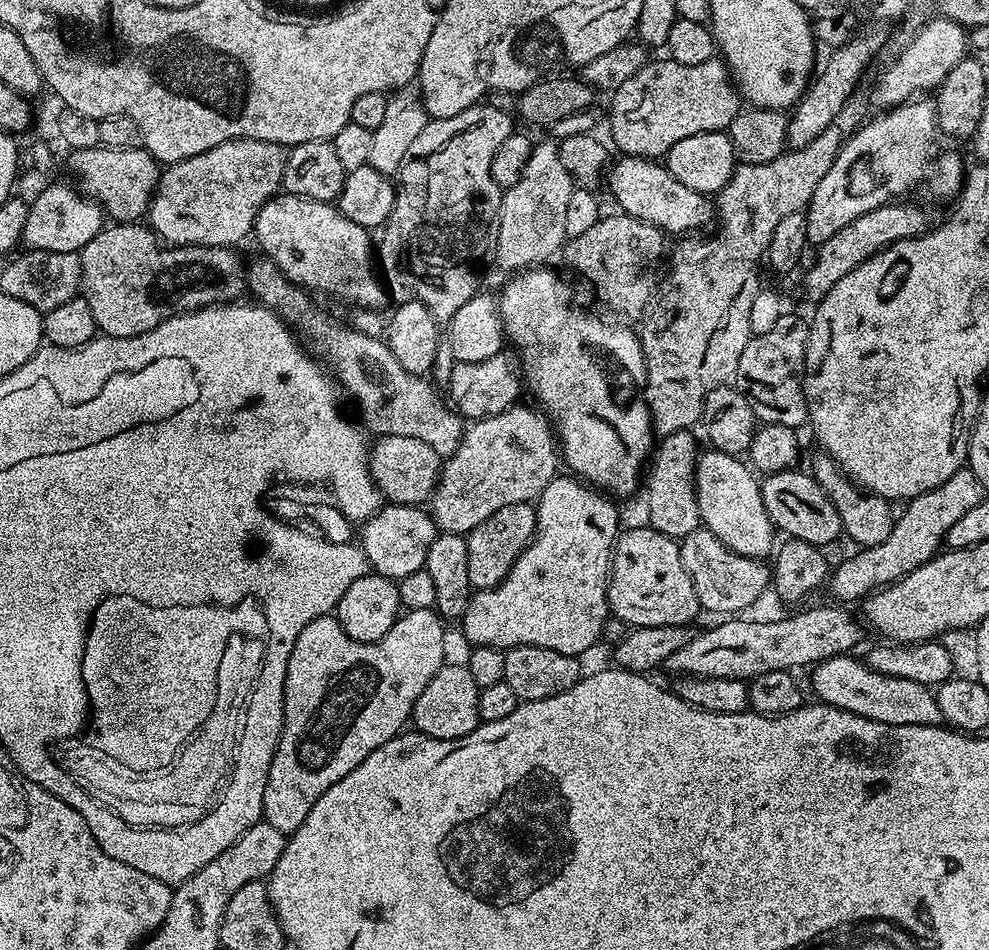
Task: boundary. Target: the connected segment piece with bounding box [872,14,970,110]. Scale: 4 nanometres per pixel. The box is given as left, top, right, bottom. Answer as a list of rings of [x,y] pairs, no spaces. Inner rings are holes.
[[[941,14],[921,26],[918,34],[896,57],[896,61],[885,70],[872,92],[872,100],[881,104],[881,109],[896,108],[909,100],[923,97],[939,88],[941,82],[969,55],[968,32],[958,22]],[[929,91],[929,92],[928,92]]]

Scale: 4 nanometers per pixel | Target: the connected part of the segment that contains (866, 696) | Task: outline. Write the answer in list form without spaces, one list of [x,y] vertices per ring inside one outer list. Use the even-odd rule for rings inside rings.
[[[841,654],[823,660],[811,669],[812,688],[819,703],[853,712],[886,726],[934,726],[945,723],[935,691],[929,685],[910,682],[910,678],[878,674],[863,659],[855,660],[854,657],[852,654]]]

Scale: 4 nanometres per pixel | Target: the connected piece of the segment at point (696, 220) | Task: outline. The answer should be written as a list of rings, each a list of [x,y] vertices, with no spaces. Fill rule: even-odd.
[[[621,155],[616,165],[613,163],[606,172],[606,184],[616,199],[621,213],[633,216],[642,222],[661,228],[666,234],[696,234],[699,228],[717,219],[713,201],[705,193],[690,190],[690,186],[682,186],[674,174],[663,163],[655,159],[644,160],[640,156]]]

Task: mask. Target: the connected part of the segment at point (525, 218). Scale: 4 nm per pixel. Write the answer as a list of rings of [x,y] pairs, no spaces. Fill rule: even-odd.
[[[533,143],[532,153],[514,186],[503,189],[500,218],[494,233],[494,260],[504,268],[527,270],[548,262],[561,251],[566,240],[566,205],[574,181],[555,143]]]

